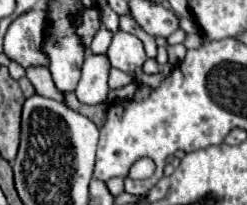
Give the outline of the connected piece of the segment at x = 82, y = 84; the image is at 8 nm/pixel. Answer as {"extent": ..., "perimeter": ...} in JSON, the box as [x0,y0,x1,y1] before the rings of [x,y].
{"extent":[75,54,109,104],"perimeter":[[[87,54],[85,64],[83,64],[83,74],[77,84],[75,96],[83,104],[103,104],[109,94],[107,86],[107,76],[109,76],[109,62],[107,56],[93,56]]]}

